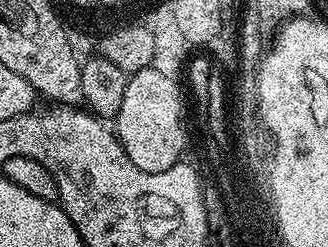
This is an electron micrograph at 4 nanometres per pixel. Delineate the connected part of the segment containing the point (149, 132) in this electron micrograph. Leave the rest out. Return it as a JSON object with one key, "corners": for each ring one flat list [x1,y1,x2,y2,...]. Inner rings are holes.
{"corners":[[157,66,141,69,129,76,127,90,123,93,123,106,115,118,115,131,127,158,139,166,139,170,162,172,175,166,186,155,187,148,181,142,180,119,177,116,179,102,183,98,181,88]]}

